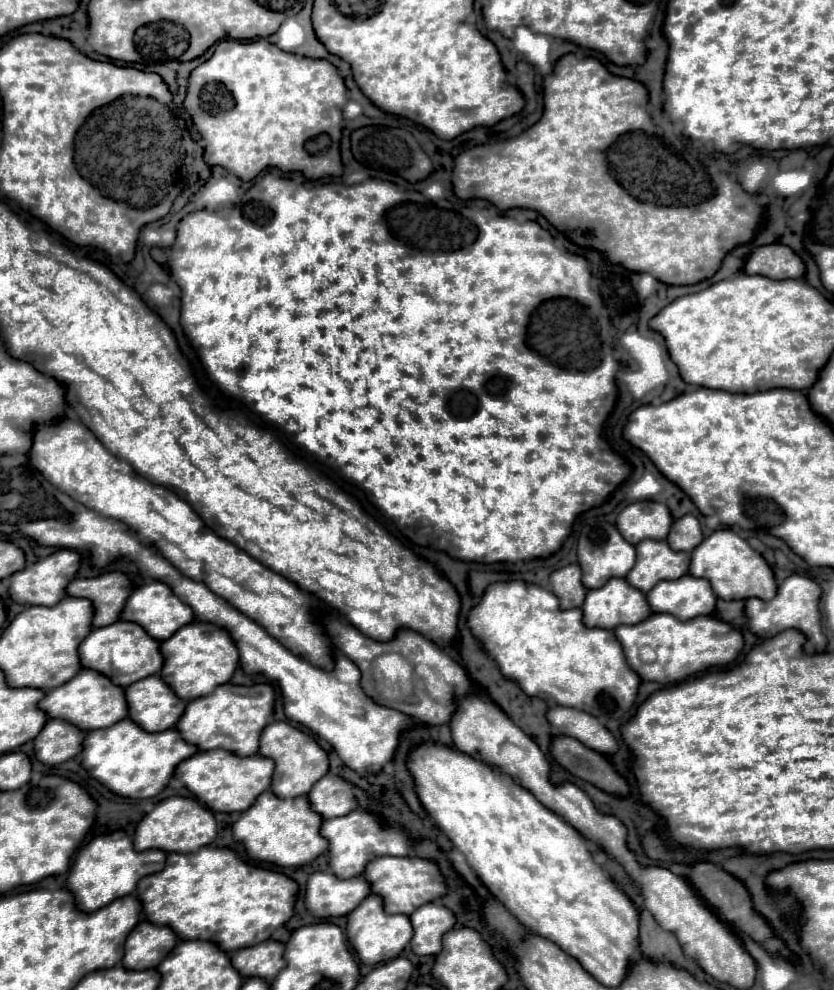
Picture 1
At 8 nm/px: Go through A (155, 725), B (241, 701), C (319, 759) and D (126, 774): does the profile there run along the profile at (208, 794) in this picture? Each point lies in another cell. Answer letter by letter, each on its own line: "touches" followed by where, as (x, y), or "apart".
A: apart
B: touches (229, 751)
C: touches (274, 766)
D: touches (182, 761)

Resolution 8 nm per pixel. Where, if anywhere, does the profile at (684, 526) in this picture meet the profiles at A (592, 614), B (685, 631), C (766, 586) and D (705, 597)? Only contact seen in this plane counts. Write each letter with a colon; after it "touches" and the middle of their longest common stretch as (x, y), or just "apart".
A: apart
B: apart
C: touches (697, 545)
D: apart

